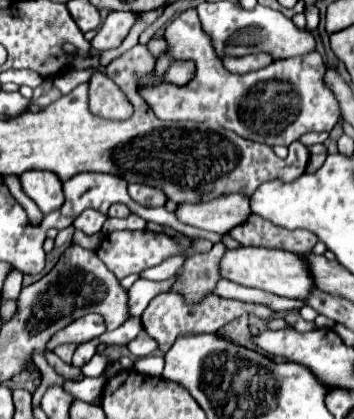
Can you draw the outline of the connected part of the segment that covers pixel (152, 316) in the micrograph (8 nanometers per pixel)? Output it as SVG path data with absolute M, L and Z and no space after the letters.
M170 292L170 294L156 296L148 304L148 308L142 314L142 324L144 324L144 330L148 332L148 336L152 336L158 342L158 348L162 352L166 352L174 344L174 340L184 332L218 332L224 324L240 318L242 314L252 314L252 312L262 320L270 320L278 314L276 310L272 310L264 304L248 304L248 302L242 302L242 300L220 298L216 294L210 294L204 302L192 306L192 304L186 304L178 294Z

